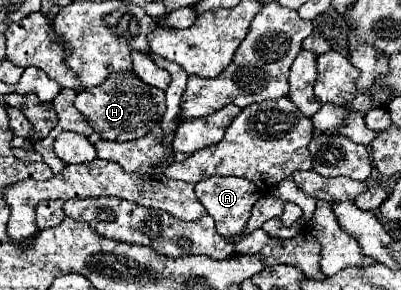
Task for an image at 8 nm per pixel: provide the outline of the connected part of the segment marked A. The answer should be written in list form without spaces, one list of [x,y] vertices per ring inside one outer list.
[[[208,177],[206,181],[202,181],[202,183],[198,181],[198,185],[194,185],[194,193],[196,193],[196,197],[200,197],[200,203],[206,207],[208,215],[214,217],[216,231],[224,239],[232,237],[236,233],[242,233],[254,203],[258,201],[258,197],[262,197],[262,191],[258,185],[254,185],[252,181],[240,179],[240,177]]]

